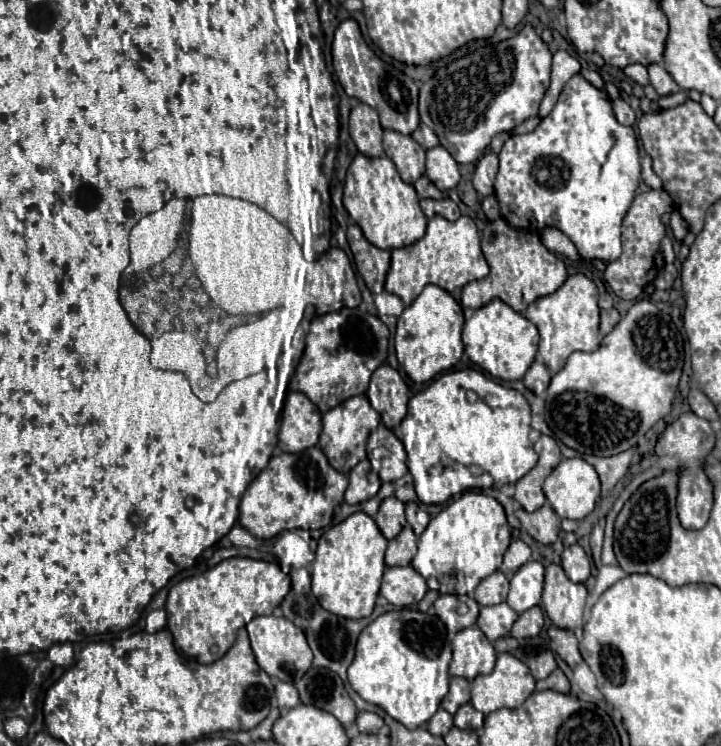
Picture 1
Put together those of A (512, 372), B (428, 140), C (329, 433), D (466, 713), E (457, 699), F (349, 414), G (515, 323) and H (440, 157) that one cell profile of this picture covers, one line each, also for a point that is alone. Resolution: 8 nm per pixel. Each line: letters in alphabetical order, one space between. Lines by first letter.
A G
B
C F
D
E
H

